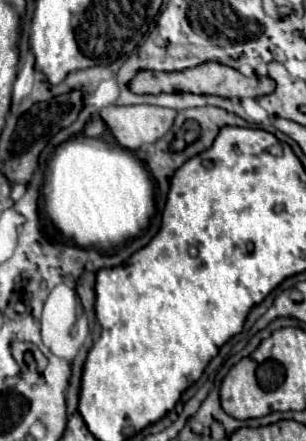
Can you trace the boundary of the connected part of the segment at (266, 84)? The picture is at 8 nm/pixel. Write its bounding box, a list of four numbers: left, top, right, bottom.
[131,61,275,99]

